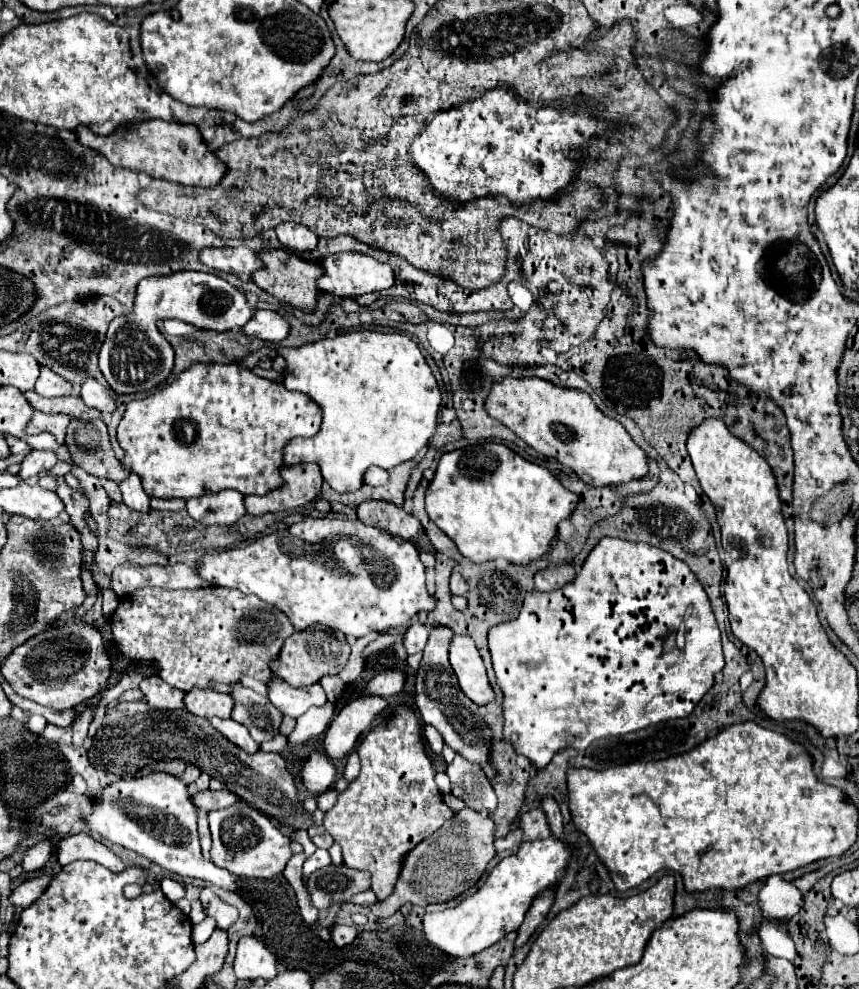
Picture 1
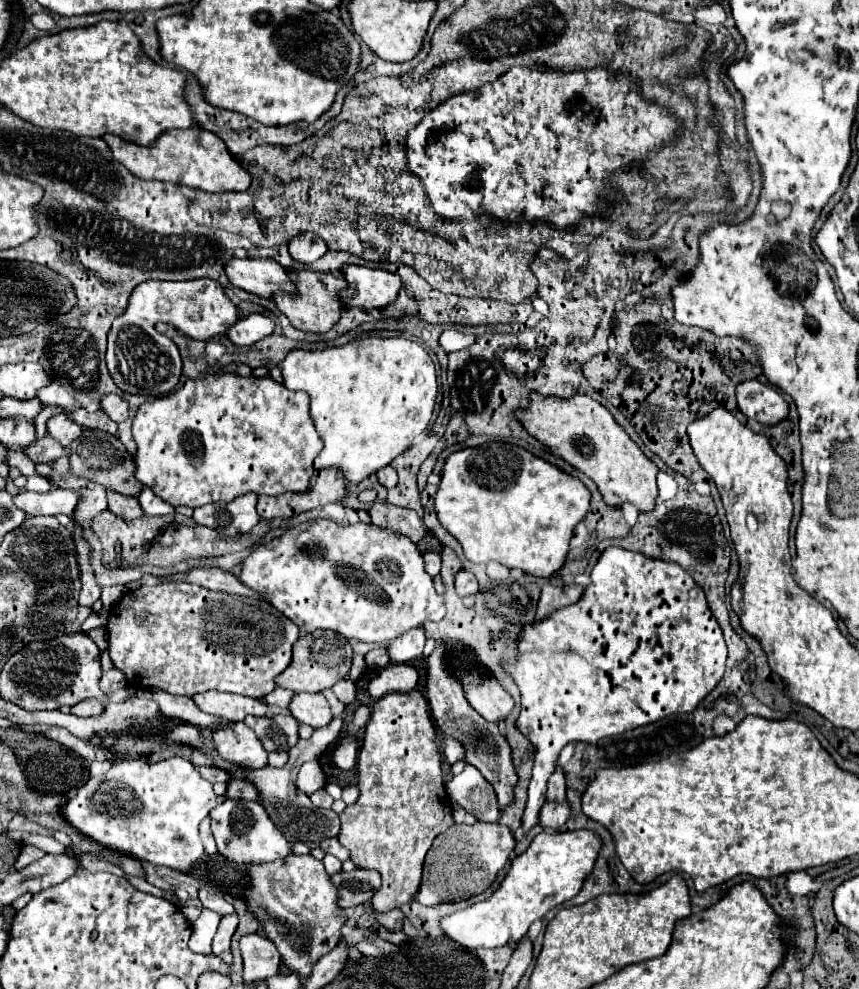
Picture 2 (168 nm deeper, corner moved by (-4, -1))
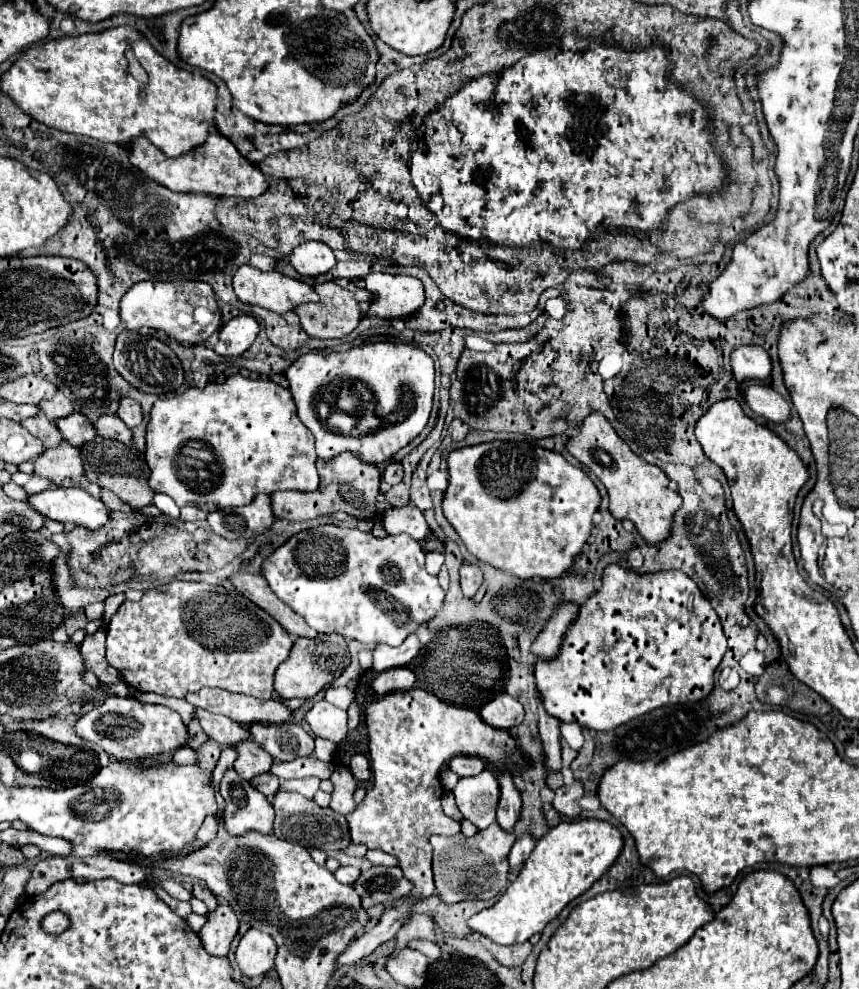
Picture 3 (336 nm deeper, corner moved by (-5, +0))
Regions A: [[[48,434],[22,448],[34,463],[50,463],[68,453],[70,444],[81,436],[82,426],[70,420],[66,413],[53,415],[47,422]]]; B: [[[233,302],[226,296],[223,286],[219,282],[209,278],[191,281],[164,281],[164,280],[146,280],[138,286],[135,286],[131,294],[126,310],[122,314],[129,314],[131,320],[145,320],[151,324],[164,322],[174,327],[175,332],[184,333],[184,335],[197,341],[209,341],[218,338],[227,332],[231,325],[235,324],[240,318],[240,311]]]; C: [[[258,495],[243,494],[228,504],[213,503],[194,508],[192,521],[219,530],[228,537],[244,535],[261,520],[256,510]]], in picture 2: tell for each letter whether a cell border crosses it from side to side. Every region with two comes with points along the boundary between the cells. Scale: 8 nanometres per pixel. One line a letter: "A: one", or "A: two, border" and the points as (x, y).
A: two, border (48, 434), (58, 441), (67, 450)
B: one
C: one

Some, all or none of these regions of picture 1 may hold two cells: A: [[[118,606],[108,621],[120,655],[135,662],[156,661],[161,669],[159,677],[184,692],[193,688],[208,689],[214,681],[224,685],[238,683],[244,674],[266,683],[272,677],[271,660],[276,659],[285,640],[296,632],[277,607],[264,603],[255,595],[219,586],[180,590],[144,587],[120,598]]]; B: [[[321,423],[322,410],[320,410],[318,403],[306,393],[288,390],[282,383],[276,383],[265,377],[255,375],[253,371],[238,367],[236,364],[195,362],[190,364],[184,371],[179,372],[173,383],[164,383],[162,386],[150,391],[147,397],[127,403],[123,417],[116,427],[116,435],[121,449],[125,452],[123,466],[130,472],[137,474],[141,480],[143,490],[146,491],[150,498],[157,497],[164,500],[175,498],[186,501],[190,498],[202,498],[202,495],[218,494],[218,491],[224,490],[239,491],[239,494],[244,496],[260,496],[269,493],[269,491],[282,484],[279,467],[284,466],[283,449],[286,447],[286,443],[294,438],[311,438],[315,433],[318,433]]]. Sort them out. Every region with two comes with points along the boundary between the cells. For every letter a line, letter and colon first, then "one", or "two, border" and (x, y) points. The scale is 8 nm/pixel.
A: one
B: one

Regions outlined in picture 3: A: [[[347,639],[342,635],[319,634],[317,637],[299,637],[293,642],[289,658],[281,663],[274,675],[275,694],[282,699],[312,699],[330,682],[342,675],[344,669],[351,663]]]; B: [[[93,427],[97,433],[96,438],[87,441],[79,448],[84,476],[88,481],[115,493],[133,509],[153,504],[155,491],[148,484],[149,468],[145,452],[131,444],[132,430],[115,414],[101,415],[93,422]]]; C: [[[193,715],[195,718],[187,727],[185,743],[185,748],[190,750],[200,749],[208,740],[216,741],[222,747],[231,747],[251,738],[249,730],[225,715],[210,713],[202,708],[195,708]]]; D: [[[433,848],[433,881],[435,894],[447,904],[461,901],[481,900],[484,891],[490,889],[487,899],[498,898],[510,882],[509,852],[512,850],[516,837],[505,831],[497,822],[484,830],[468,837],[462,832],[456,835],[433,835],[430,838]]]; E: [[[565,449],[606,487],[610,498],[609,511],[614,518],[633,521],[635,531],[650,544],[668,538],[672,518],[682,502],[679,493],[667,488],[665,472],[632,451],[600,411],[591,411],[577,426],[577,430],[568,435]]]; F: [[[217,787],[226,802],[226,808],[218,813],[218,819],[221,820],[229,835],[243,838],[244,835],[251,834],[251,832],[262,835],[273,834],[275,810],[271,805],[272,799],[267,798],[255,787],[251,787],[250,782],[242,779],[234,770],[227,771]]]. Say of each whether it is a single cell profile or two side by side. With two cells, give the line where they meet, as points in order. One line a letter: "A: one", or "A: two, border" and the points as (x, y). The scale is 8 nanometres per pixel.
A: one
B: two, border (97, 434), (114, 439), (130, 444)
C: two, border (195, 717), (199, 726), (211, 739)
D: one
E: one
F: one

